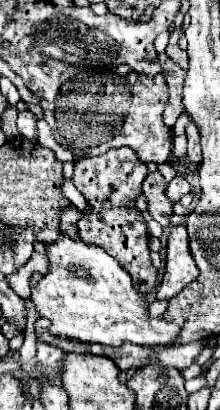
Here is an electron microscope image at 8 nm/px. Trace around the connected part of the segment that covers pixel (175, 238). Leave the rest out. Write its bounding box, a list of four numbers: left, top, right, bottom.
[156,227,198,299]

